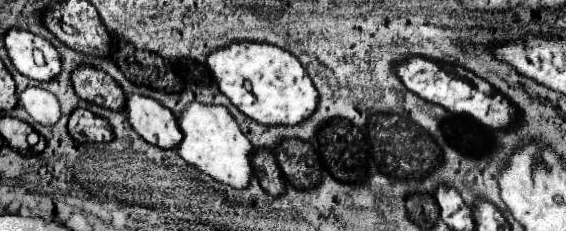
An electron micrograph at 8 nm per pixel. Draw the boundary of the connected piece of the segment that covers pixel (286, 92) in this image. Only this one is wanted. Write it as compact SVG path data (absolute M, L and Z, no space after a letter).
M238 42L212 52L206 64L230 102L260 124L296 126L308 120L318 106L318 92L310 76L302 64L282 48L256 42Z

